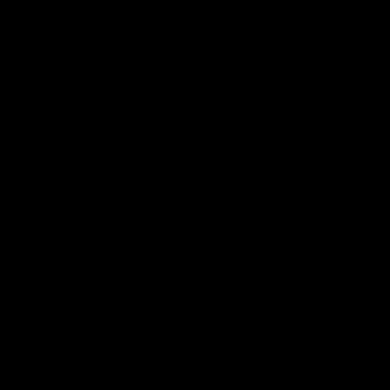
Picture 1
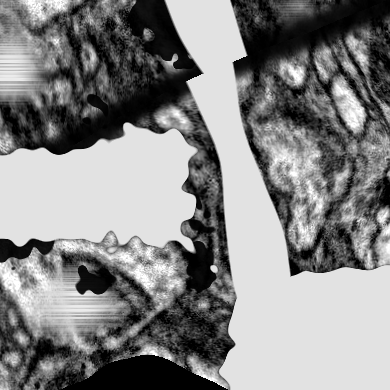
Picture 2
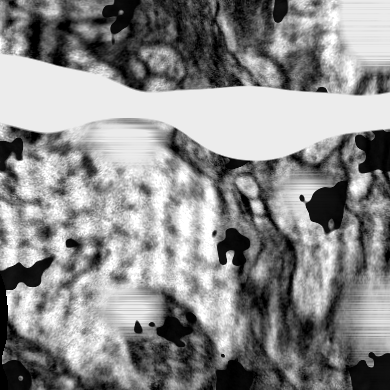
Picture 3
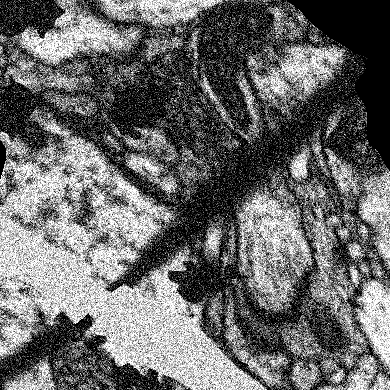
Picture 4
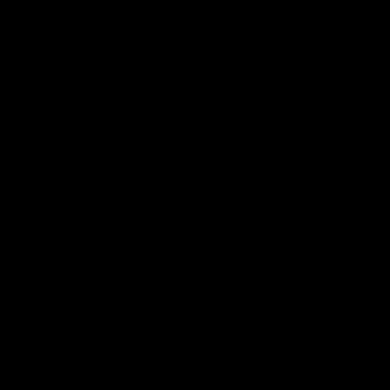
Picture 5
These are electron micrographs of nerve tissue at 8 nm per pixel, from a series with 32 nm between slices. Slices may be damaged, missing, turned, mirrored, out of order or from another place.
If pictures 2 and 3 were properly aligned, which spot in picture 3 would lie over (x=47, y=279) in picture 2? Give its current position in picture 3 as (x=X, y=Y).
(x=101, y=324)

